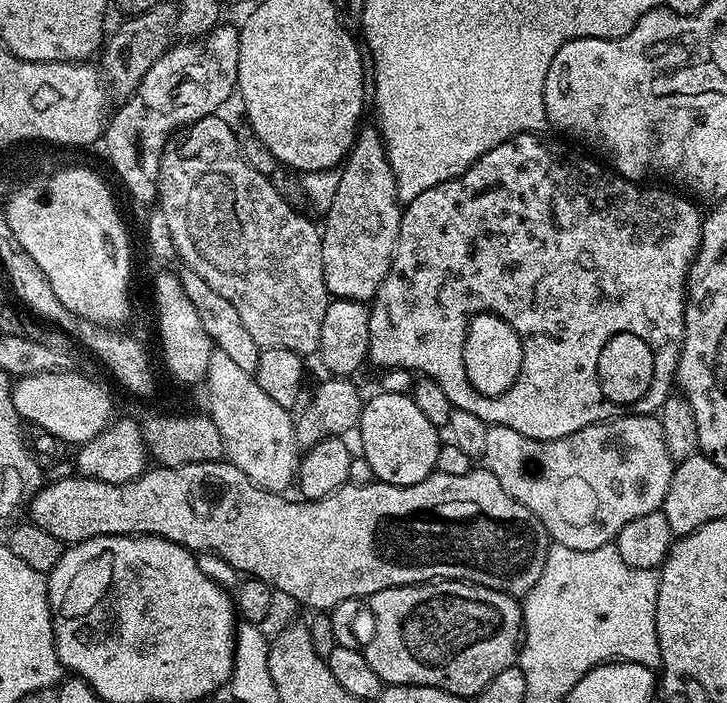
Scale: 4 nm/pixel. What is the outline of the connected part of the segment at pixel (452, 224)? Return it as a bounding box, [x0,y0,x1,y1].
[367,132,702,440]

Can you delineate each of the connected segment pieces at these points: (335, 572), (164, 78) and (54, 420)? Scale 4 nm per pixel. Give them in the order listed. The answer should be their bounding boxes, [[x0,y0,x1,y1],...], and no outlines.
[[30,460,550,610],[102,22,240,205],[12,370,112,446]]

